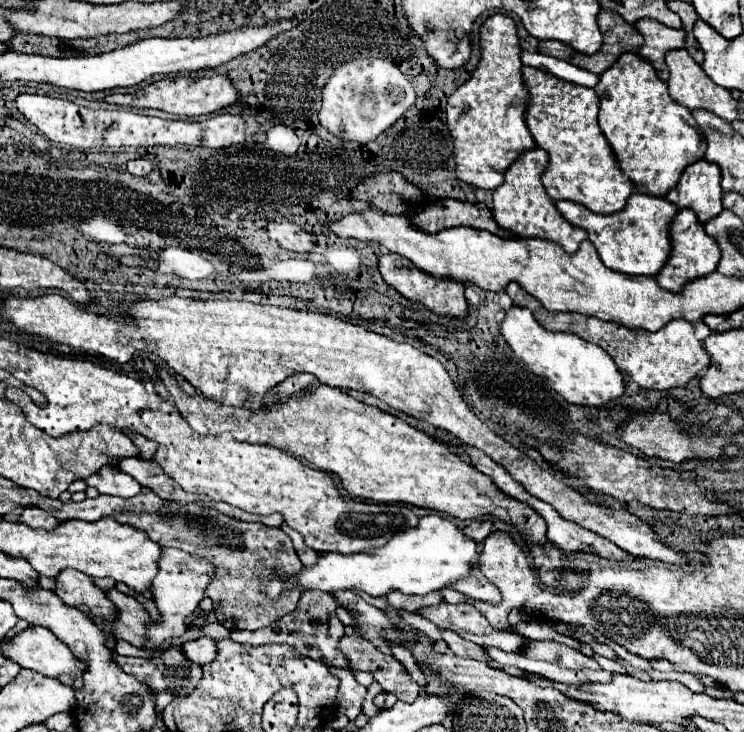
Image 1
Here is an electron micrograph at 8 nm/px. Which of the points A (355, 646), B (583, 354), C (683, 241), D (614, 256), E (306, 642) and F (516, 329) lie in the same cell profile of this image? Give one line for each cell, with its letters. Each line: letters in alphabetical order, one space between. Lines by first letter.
A
B F
C
D
E

